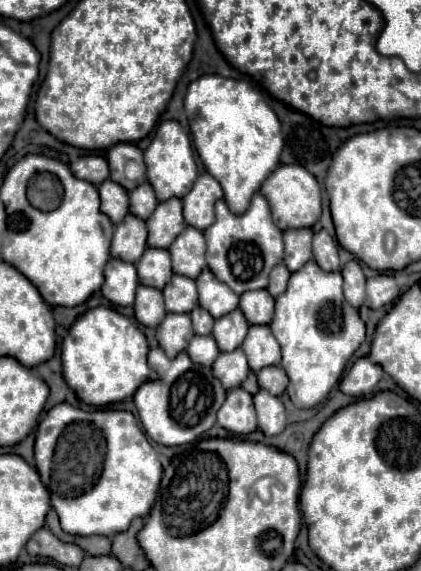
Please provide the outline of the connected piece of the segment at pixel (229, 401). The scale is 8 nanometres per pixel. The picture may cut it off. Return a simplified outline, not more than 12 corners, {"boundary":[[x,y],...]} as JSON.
{"boundary":[[231,390],[217,424],[233,434],[257,428],[253,396]]}

